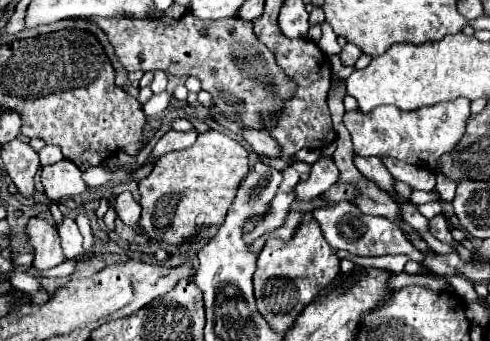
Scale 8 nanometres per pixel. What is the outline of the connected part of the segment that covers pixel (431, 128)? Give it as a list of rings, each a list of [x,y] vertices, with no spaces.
[[[458,97],[450,103],[438,103],[434,107],[424,107],[410,113],[400,111],[394,105],[378,107],[374,109],[374,113],[368,115],[364,115],[358,109],[346,111],[344,125],[352,135],[356,155],[364,155],[364,157],[390,155],[400,161],[432,171],[436,167],[438,157],[446,151],[452,151],[454,145],[464,135],[468,115],[470,115],[470,101],[466,101],[466,97]]]

